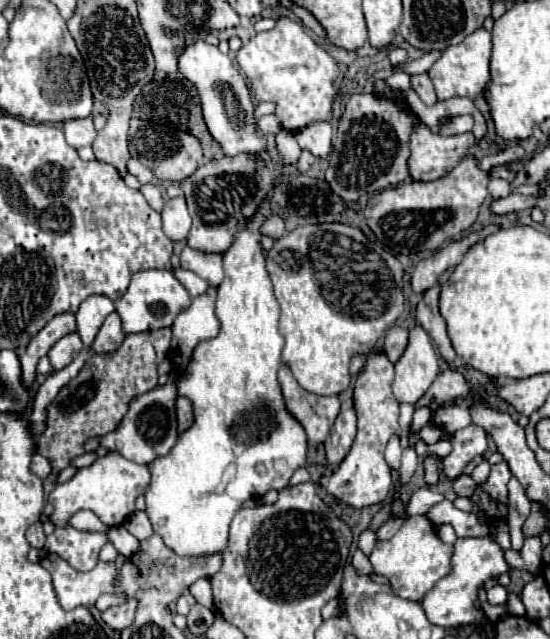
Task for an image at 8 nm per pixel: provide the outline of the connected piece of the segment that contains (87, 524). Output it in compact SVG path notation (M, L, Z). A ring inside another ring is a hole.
M78 511L70 517L68 521L72 527L76 529L84 529L84 531L100 531L100 533L106 533L108 527L92 513L92 511Z

